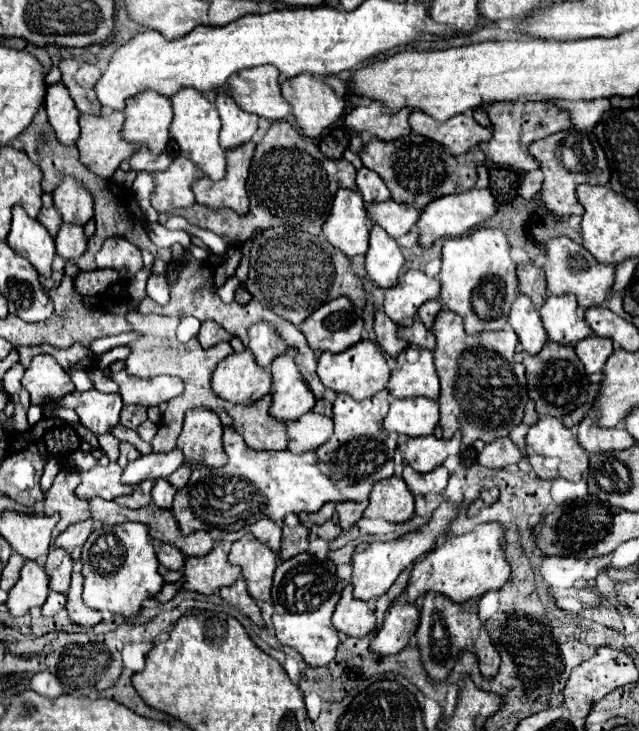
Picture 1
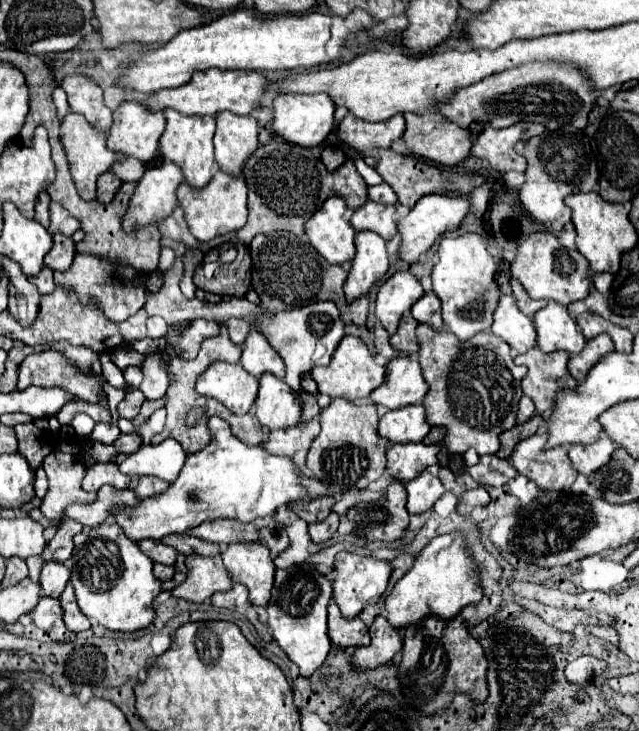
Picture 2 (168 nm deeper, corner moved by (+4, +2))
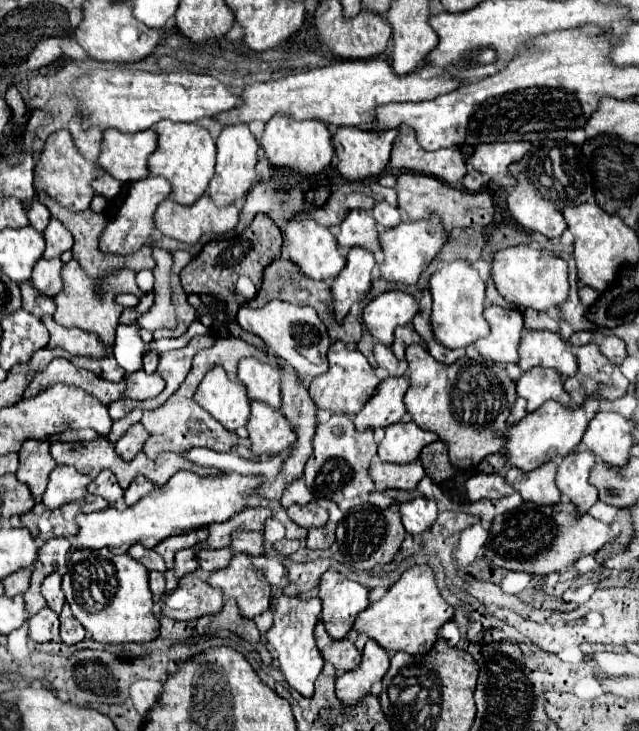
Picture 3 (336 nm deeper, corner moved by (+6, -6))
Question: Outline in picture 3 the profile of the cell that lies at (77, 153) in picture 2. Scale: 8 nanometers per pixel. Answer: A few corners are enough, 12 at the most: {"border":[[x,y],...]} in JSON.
{"border":[[70,131],[46,139],[34,189],[86,211],[98,165],[76,151]]}

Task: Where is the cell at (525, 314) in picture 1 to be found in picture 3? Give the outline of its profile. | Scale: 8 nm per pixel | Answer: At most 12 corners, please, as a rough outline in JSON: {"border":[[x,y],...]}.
{"border":[[490,305],[490,333],[474,343],[494,363],[516,363],[522,313]]}

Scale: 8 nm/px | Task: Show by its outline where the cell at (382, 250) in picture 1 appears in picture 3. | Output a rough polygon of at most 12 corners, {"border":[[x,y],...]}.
{"border":[[352,247],[332,281],[334,319],[342,323],[352,303],[370,291],[376,261]]}

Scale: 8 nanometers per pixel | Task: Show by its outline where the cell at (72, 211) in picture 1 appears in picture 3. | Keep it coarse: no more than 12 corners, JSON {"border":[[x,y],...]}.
{"border":[[58,219],[42,235],[44,259],[72,249],[72,235]]}

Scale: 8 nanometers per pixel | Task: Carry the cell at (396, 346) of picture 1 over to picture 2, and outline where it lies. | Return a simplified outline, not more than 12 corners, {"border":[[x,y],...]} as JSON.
{"border":[[378,323],[374,327],[376,351],[388,361],[404,355],[390,345],[390,335]]}

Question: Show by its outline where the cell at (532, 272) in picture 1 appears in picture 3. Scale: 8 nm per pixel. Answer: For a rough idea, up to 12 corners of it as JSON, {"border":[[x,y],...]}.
{"border":[[524,311],[528,331],[560,333],[558,323],[548,313]]}

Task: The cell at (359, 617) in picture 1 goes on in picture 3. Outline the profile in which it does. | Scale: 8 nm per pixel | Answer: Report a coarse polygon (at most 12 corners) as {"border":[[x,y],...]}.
{"border":[[316,623],[316,647],[338,671],[352,671],[362,655],[354,643],[330,639]]}

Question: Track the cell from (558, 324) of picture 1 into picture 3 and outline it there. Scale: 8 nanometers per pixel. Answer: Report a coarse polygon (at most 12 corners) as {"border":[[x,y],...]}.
{"border":[[528,331],[520,341],[522,373],[532,367],[576,375],[570,345],[550,331]]}

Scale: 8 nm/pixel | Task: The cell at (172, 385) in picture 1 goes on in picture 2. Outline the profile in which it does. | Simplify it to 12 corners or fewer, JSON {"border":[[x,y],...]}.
{"border":[[158,355],[142,363],[140,391],[148,401],[162,399],[168,375]]}

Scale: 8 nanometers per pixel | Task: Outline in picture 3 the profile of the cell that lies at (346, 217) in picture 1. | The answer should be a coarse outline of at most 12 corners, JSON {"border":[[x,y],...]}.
{"border":[[310,217],[284,227],[288,259],[310,279],[344,269],[328,227]]}

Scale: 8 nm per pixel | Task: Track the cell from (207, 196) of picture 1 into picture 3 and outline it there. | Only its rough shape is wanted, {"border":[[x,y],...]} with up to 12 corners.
{"border":[[204,195],[184,207],[158,205],[154,227],[194,245],[204,233],[226,233],[238,207],[216,207]]}

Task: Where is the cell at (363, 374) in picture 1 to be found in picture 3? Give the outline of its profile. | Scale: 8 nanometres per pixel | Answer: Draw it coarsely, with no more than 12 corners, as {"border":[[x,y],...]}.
{"border":[[340,341],[310,383],[318,409],[356,415],[380,379]]}

